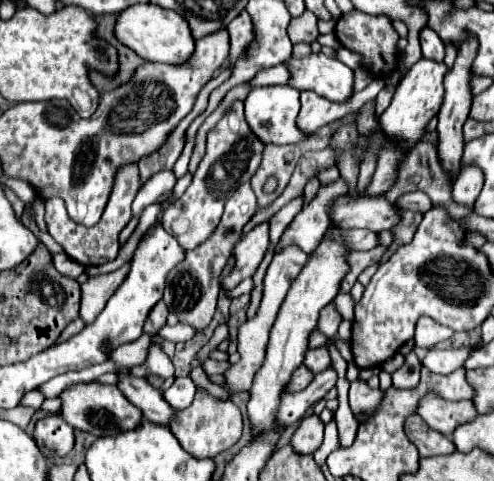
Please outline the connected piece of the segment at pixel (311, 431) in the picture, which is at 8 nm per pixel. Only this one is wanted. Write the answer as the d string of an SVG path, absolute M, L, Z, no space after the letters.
M311 414L311 416L305 416L297 428L297 432L293 434L293 448L301 454L313 454L321 442L323 442L323 428L325 424L321 422L319 416Z

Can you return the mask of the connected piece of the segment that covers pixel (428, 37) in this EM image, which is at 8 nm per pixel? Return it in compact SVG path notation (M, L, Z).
M423 28L421 34L419 34L419 40L421 40L421 52L425 58L431 58L431 60L437 60L441 62L443 56L445 56L445 44L443 40L439 38L439 34L433 30L433 28Z

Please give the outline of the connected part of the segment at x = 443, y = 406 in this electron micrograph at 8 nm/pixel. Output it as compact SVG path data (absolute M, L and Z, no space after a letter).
M425 396L417 408L417 414L429 424L429 428L445 434L445 436L453 436L455 428L471 422L477 412L473 408L473 402L469 400L461 400L461 402L447 402L441 400L439 396Z

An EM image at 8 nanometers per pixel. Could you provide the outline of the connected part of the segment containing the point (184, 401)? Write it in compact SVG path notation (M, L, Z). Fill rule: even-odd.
M175 378L173 386L167 388L163 392L163 396L175 410L187 408L193 402L193 396L195 396L195 384L193 384L191 378Z

